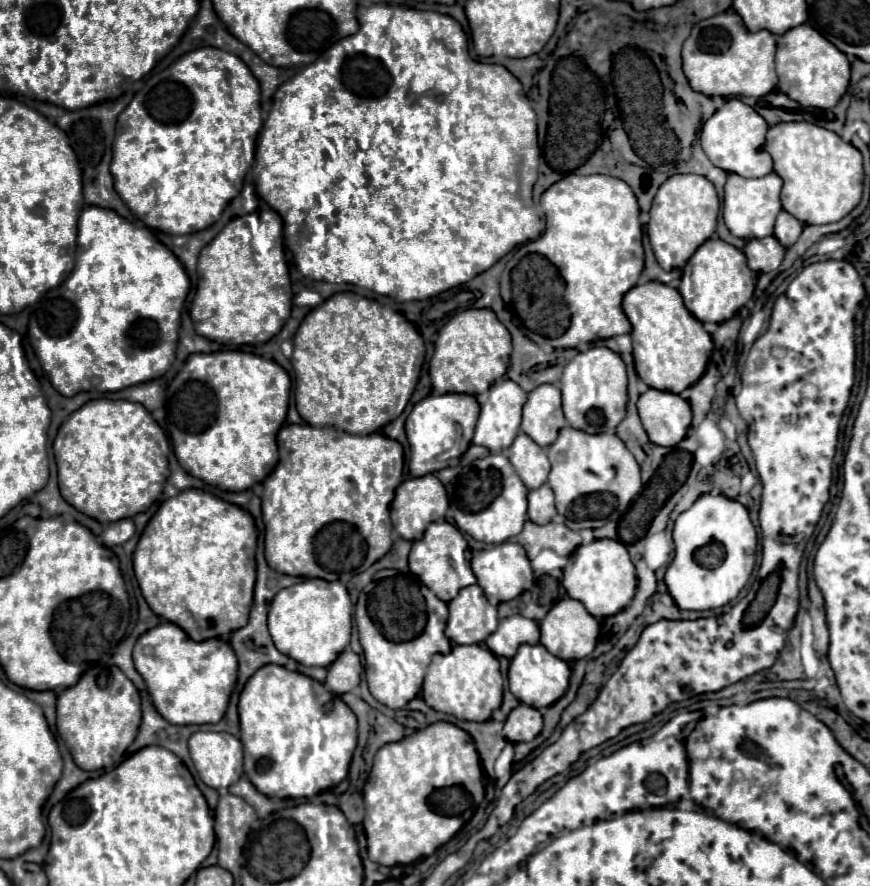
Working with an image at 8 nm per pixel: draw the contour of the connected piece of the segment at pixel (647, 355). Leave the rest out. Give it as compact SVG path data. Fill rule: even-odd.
M646 282L626 292L622 308L632 324L634 364L638 376L656 390L680 394L704 374L712 352L711 335L684 306L676 288L662 282Z

